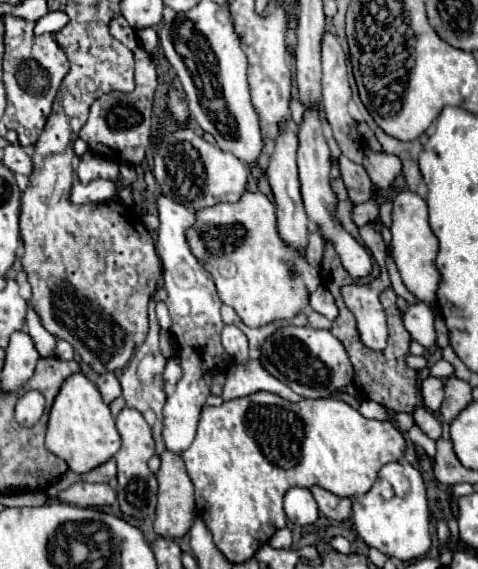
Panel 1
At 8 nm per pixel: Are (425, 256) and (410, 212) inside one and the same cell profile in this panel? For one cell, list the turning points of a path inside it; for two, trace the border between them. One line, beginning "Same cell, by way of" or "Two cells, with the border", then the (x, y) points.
Same cell, by way of (408, 224)

